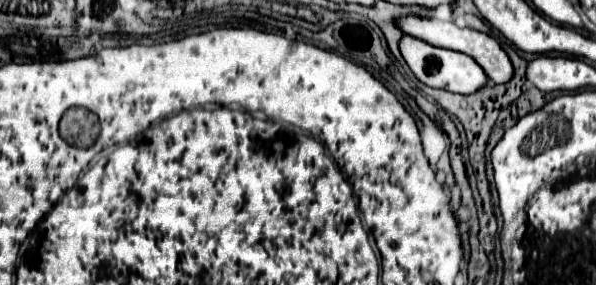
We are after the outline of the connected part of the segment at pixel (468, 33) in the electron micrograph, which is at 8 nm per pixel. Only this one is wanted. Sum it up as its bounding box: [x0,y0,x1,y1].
[399,17,513,83]

